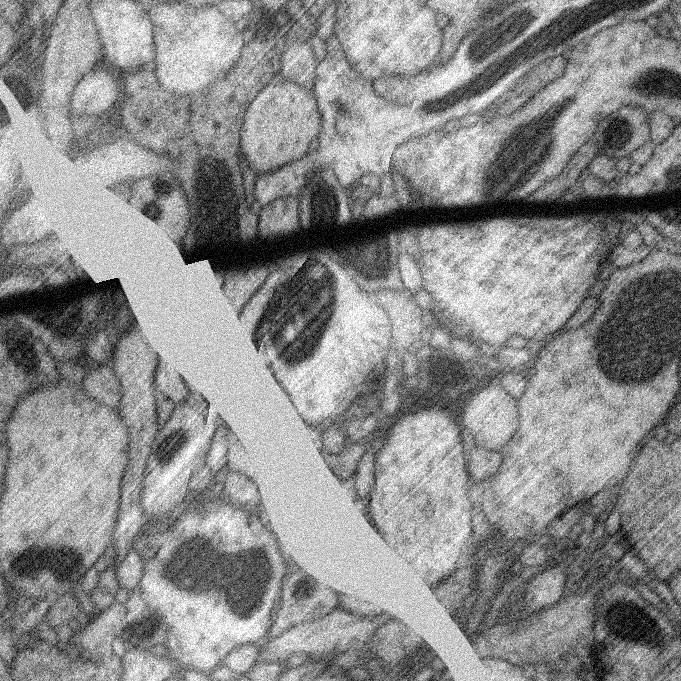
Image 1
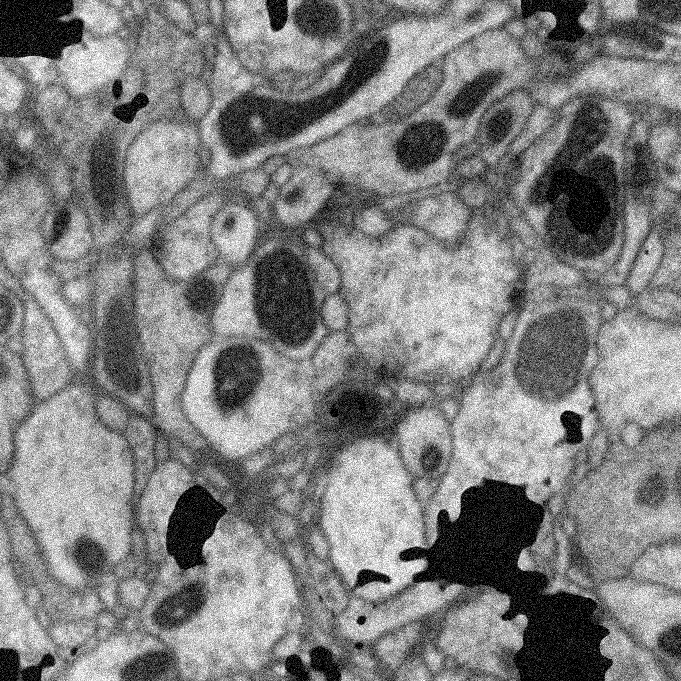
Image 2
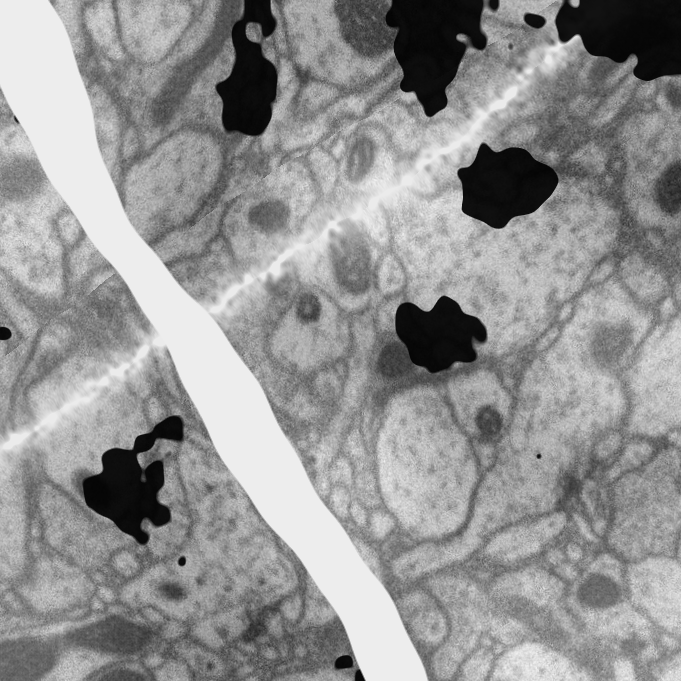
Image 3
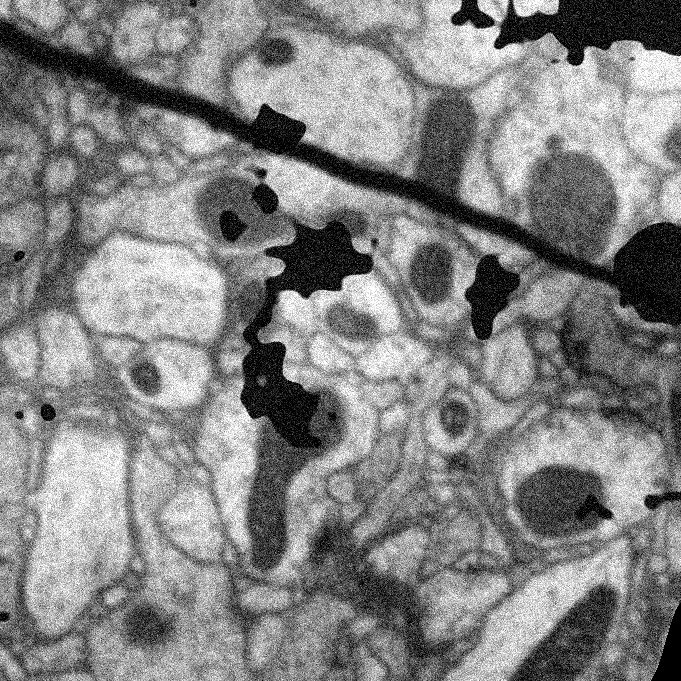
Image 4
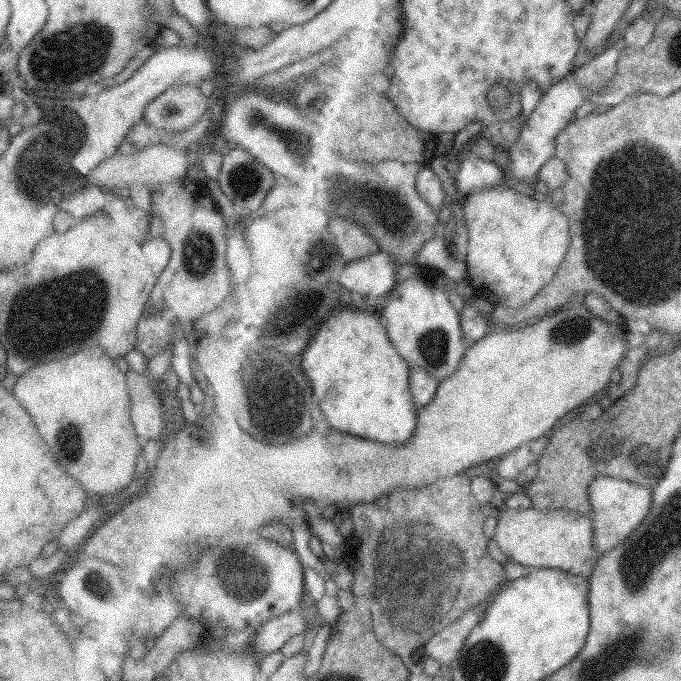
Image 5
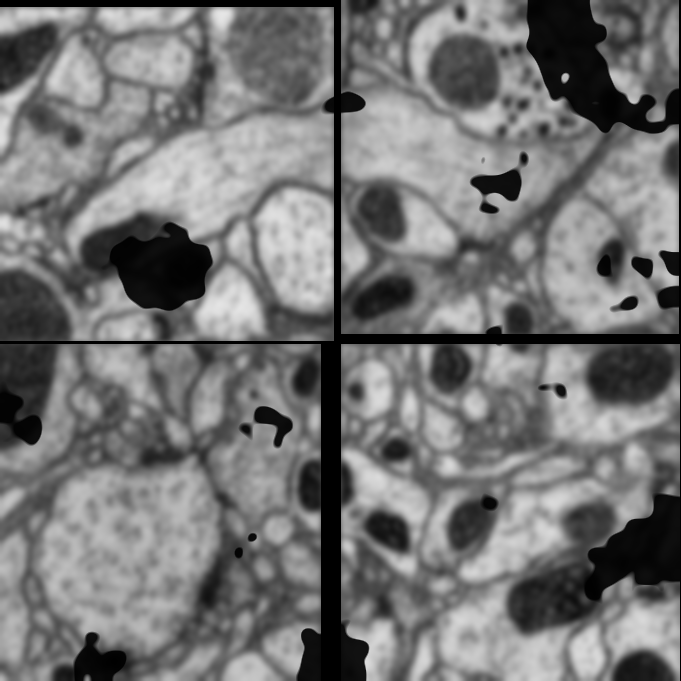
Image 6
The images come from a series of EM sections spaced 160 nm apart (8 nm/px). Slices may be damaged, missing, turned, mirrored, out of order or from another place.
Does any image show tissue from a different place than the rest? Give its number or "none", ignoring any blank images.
none

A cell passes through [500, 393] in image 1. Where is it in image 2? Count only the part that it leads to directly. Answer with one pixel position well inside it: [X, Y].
[425, 437]

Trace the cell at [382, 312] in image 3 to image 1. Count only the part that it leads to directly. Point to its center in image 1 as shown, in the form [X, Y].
[404, 312]

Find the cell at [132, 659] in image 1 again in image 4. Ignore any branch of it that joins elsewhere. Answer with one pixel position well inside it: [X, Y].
[34, 0]

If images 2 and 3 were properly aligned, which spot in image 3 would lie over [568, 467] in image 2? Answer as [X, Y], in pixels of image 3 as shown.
[614, 452]

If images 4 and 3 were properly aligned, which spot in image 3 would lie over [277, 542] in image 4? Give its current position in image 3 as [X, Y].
[589, 214]

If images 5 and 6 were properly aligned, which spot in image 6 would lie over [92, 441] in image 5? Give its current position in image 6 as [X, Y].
[595, 234]

